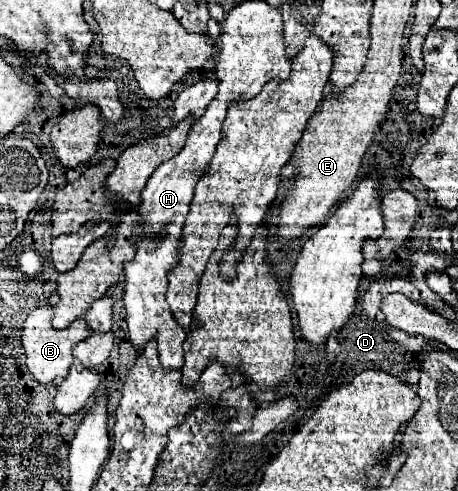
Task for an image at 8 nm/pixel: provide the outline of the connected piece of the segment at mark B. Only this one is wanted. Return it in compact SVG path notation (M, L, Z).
M46 305L46 307L34 309L22 327L22 345L26 351L26 365L30 373L34 375L34 379L40 383L56 383L60 379L66 379L70 363L74 361L72 347L90 335L88 325L84 321L74 321L64 331L56 331L50 325L50 321L52 321L52 307Z

